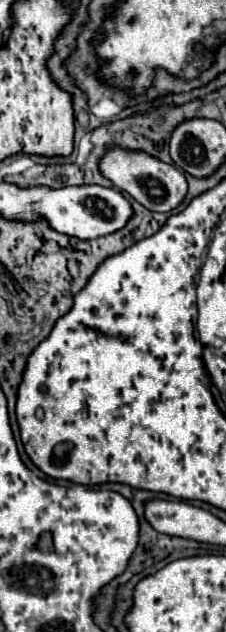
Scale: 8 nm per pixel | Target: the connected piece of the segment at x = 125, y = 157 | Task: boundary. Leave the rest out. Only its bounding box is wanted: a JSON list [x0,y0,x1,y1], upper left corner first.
[100,147,188,213]

